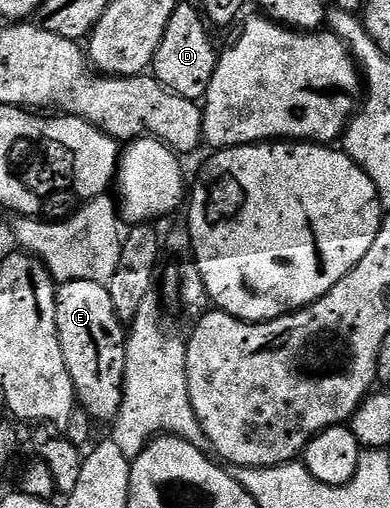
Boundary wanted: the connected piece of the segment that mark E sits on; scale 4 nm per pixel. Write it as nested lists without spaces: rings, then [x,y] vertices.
[[[76,280],[74,282],[65,282],[56,291],[56,323],[58,324],[58,340],[62,344],[62,360],[66,360],[66,372],[70,372],[70,380],[76,389],[76,400],[79,409],[85,410],[92,417],[93,423],[111,424],[115,422],[120,405],[122,404],[122,396],[124,395],[124,373],[126,372],[126,326],[120,321],[118,312],[114,312],[114,300],[110,300],[110,292],[107,285],[102,282],[94,282],[92,280]]]

